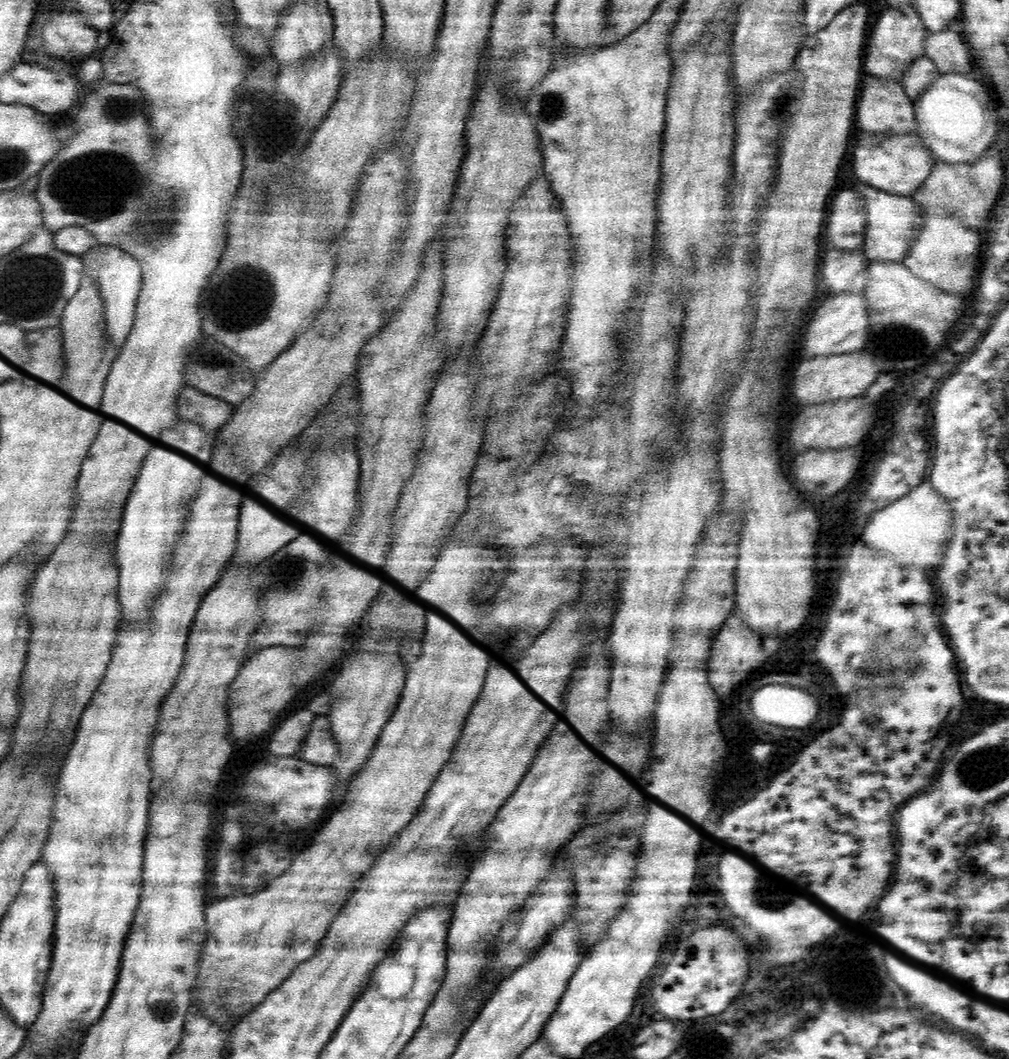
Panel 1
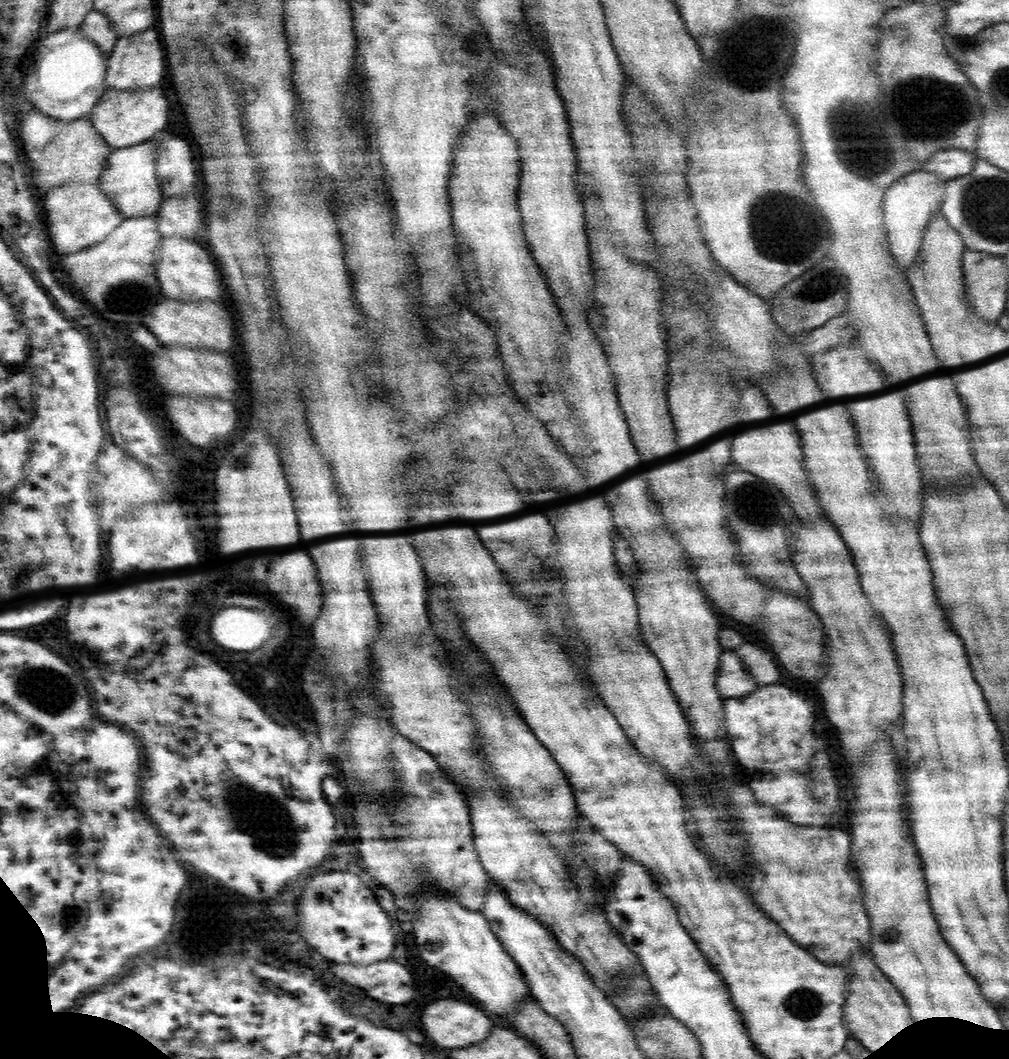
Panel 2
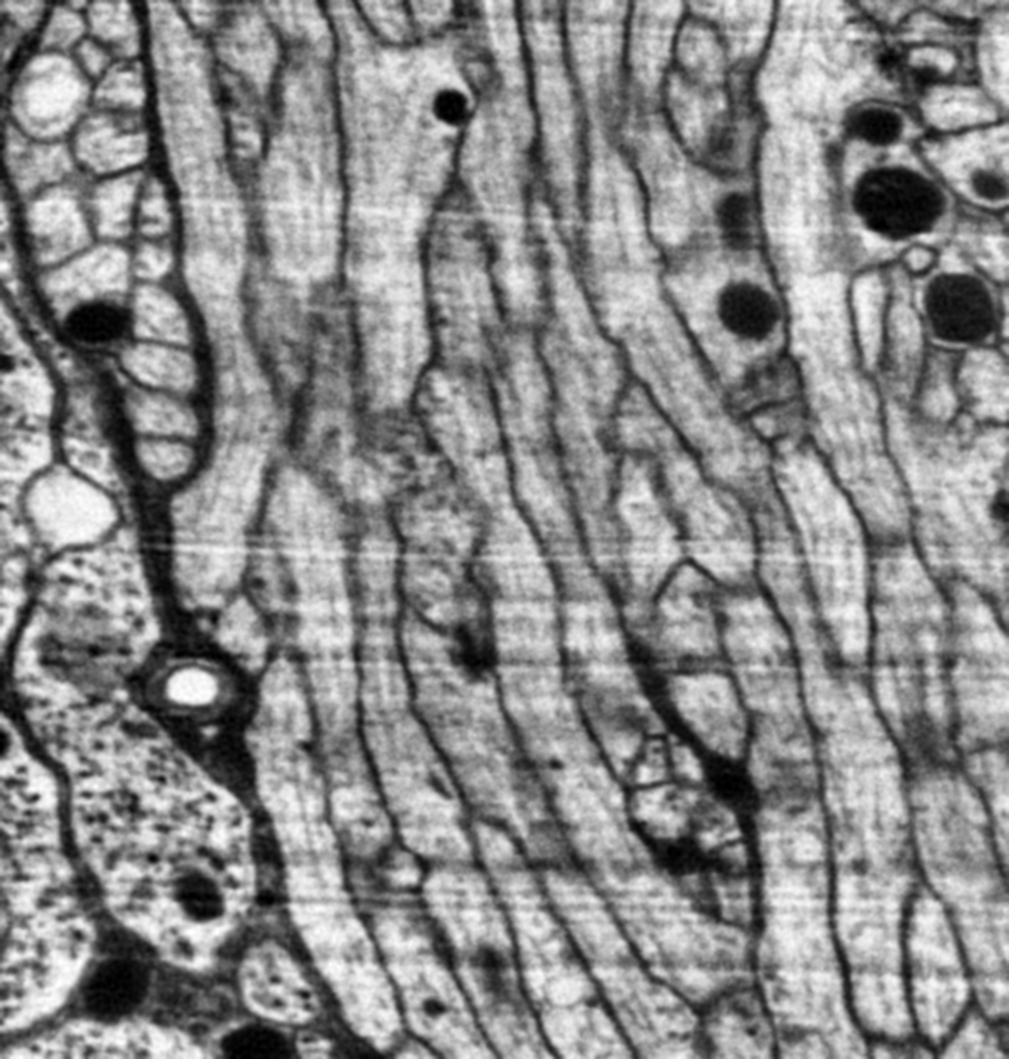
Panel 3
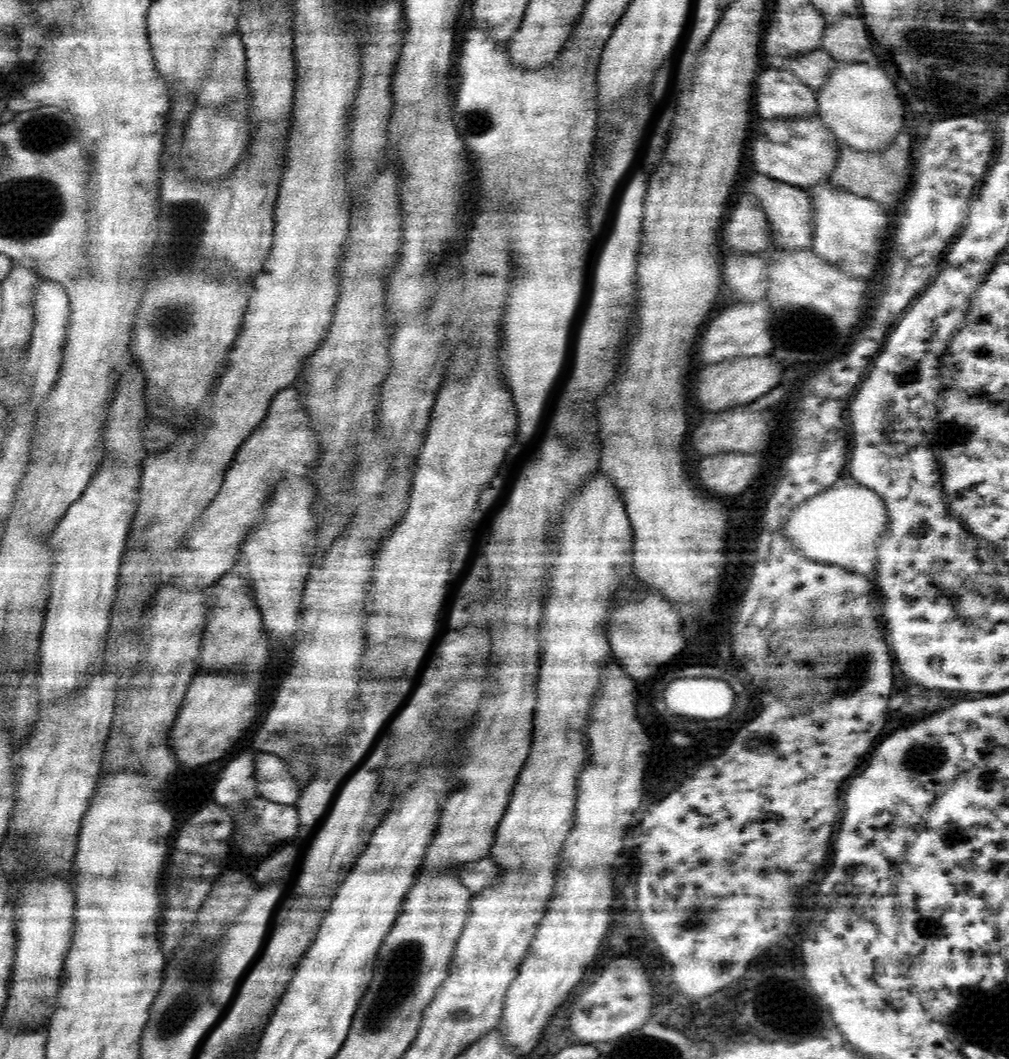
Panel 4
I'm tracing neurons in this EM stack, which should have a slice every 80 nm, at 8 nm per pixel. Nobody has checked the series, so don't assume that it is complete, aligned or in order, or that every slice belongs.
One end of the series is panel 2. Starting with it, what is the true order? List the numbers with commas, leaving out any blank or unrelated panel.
2, 1, 3, 4

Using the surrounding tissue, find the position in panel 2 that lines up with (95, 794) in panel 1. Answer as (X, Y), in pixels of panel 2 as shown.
(952, 720)

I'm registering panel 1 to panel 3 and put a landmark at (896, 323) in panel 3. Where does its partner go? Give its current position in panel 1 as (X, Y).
(92, 307)

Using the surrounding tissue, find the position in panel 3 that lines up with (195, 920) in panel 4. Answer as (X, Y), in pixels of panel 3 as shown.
(721, 908)

